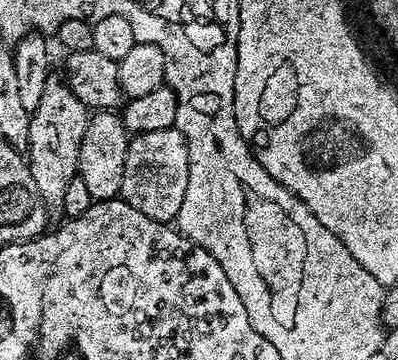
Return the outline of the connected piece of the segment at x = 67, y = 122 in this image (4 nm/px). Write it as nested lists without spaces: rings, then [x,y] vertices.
[[[57,73],[50,74],[43,85],[43,97],[31,113],[27,152],[27,162],[39,189],[39,197],[50,212],[63,212],[63,193],[67,193],[67,185],[78,178],[79,149],[83,145],[83,133],[87,133],[90,114],[90,108],[85,107],[79,97],[75,97],[64,78]]]

